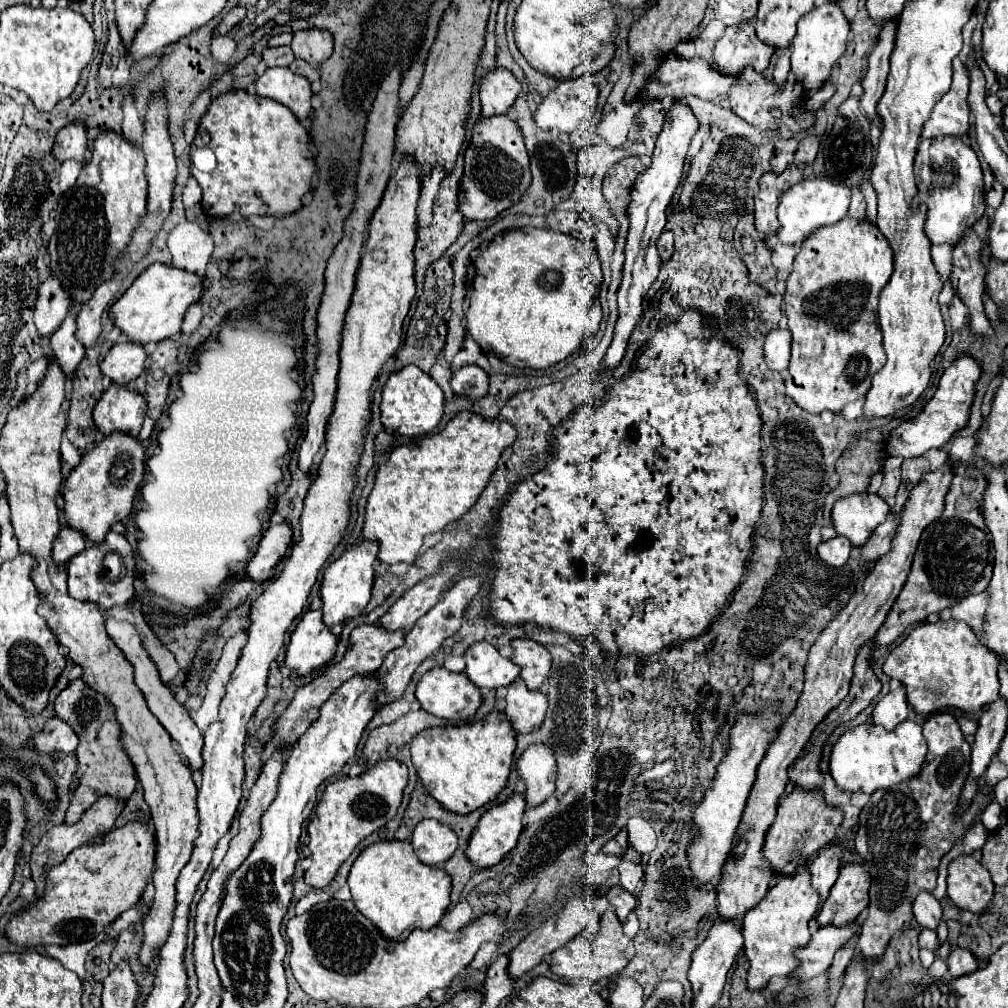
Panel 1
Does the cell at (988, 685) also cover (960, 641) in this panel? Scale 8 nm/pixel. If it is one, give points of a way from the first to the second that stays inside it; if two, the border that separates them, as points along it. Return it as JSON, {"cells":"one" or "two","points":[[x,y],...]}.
{"cells":"one","points":[[985,681],[981,667]]}

